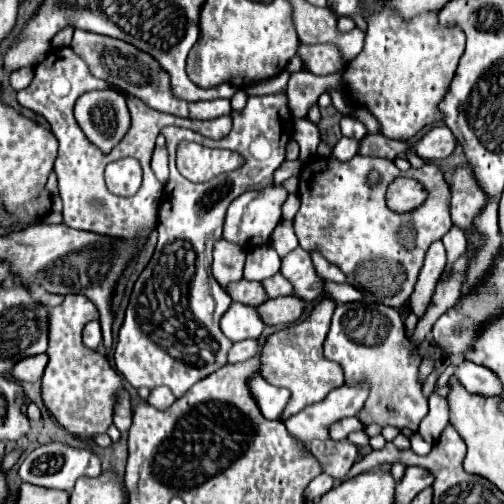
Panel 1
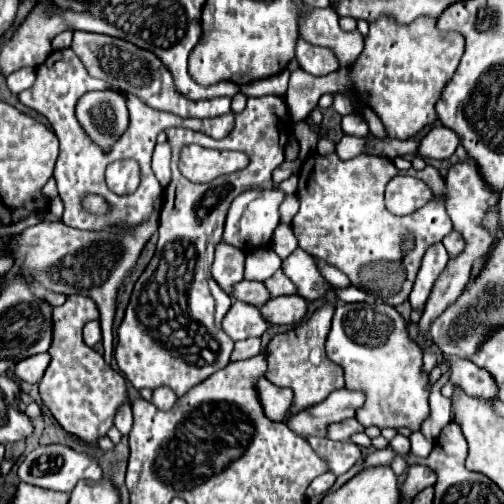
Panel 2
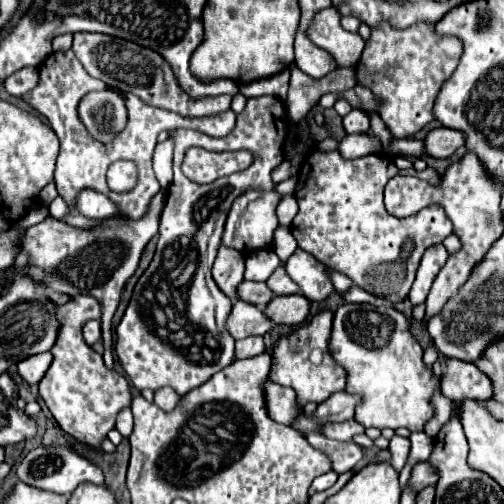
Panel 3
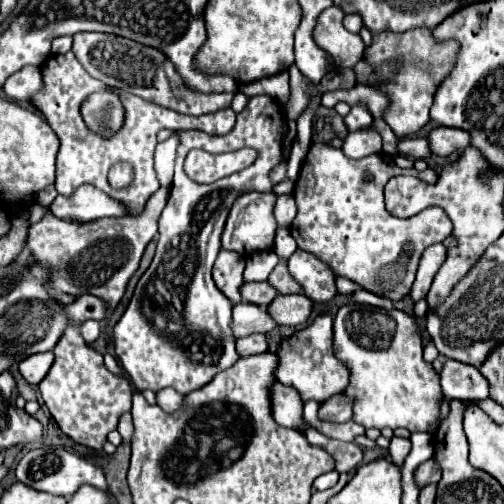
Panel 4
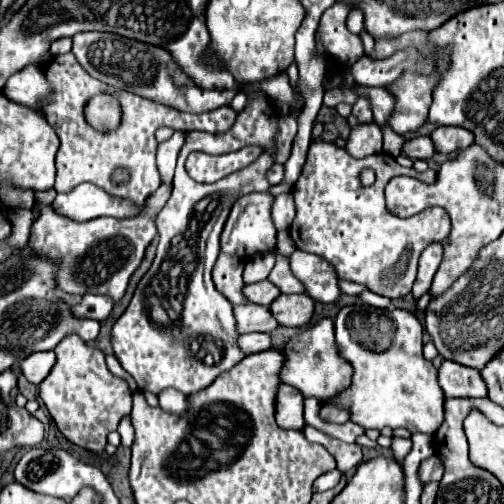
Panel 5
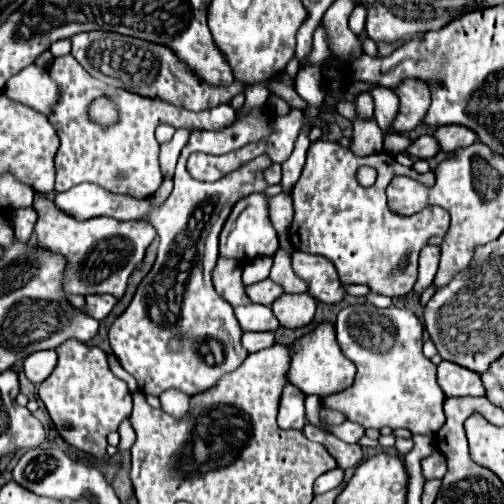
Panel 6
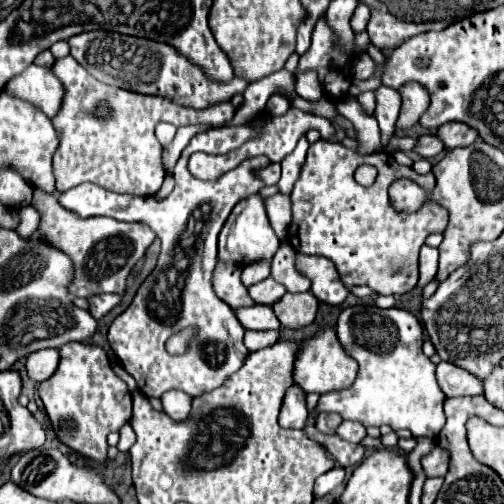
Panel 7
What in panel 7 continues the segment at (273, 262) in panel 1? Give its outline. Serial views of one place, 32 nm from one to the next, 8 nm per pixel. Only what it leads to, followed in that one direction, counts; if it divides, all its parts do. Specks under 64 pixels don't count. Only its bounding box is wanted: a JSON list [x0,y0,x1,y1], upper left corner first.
[242,260,270,286]

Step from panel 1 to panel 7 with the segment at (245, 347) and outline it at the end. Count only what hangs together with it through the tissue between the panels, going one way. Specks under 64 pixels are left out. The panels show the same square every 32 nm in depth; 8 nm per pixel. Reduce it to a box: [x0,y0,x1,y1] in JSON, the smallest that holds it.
[244,330,278,352]

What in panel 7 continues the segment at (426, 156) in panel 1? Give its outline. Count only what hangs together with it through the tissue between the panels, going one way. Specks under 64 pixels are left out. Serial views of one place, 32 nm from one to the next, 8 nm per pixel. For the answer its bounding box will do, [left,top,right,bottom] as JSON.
[436,122,478,150]

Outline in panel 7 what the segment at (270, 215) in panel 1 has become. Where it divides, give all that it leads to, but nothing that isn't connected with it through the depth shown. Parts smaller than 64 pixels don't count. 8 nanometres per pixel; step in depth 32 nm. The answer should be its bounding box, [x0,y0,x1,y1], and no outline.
[218,194,280,266]

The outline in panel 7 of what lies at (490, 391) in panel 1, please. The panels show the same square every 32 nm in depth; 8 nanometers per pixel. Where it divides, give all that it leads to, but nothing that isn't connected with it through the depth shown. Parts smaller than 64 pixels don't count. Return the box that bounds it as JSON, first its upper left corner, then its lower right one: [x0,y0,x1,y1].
[436,362,484,396]

